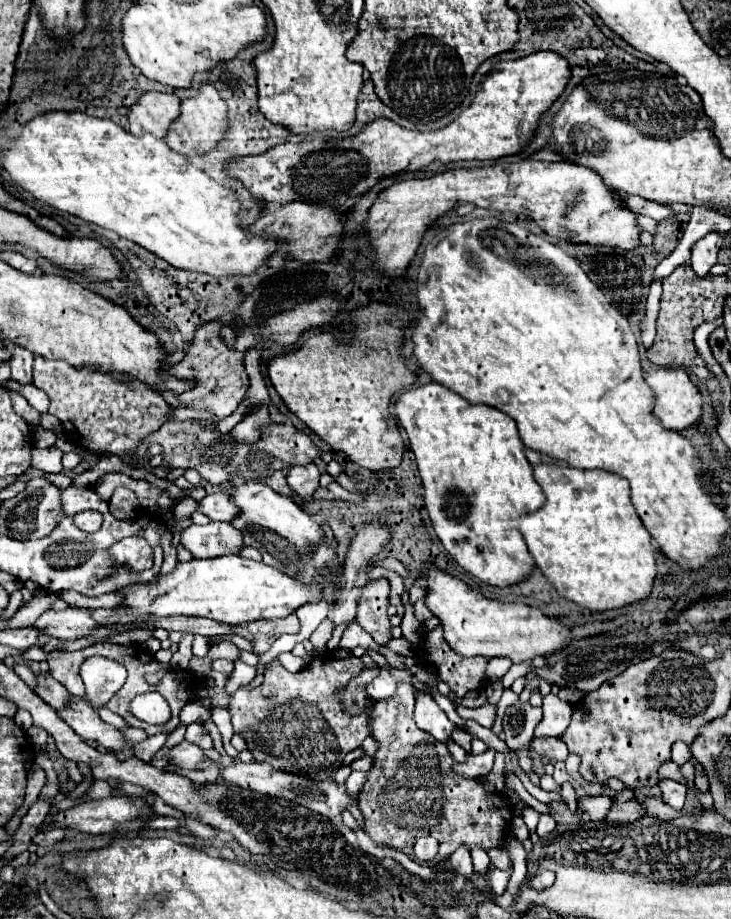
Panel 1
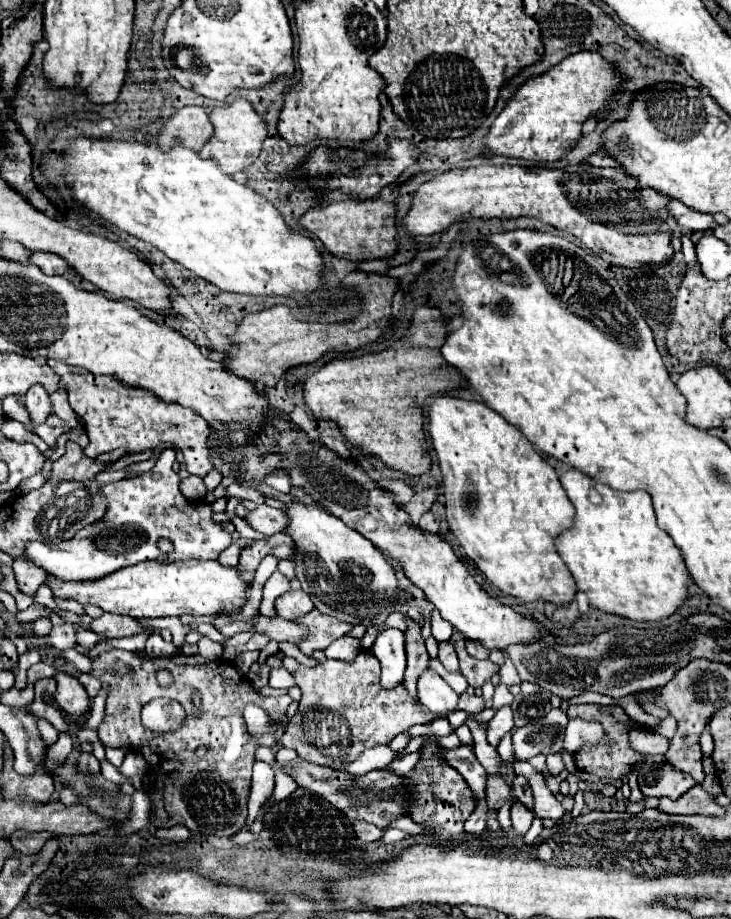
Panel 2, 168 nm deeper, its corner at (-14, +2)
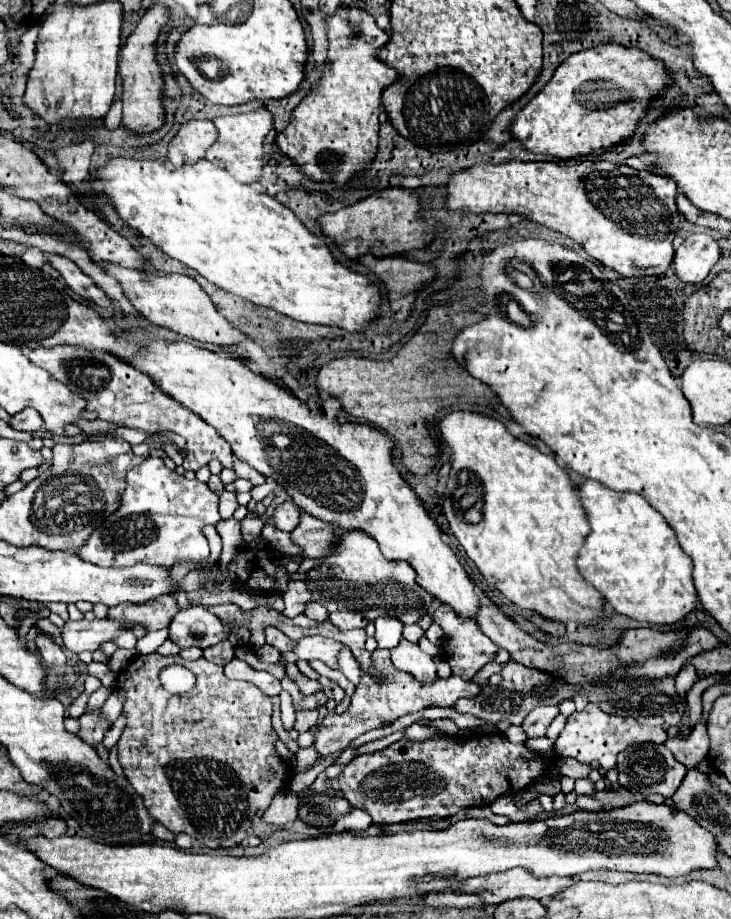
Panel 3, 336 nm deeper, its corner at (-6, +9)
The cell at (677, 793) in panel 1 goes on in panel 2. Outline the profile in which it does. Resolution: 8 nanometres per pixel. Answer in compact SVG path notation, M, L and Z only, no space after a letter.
M647 755L637 767L639 789L645 797L669 797L679 799L685 791L689 791L695 781L687 773L679 773L671 765L665 763L661 755Z

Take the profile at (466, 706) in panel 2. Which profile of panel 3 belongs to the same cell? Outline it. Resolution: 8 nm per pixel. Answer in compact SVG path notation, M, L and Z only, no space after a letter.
M375 650L373 654L373 666L381 674L381 680L375 680L367 672L361 670L361 682L355 686L355 692L351 696L351 704L343 714L329 712L323 720L319 720L309 732L313 734L315 742L313 748L319 752L319 756L331 756L347 748L357 736L373 730L383 728L391 722L395 722L401 716L421 712L425 708L451 708L459 698L475 698L481 692L481 686L477 686L471 680L461 680L459 676L449 676L447 680L435 682L435 686L419 686L415 678L411 678L407 672L399 672L387 650Z

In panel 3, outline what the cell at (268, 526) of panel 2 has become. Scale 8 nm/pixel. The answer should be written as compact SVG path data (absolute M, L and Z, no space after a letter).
M287 500L283 504L279 504L275 508L275 512L271 514L271 520L275 522L275 526L283 532L291 532L297 524L299 524L299 510L295 506L293 500Z

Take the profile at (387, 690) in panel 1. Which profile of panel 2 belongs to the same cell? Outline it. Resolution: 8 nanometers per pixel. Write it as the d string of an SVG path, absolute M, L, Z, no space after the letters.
M383 629L371 647L371 653L381 661L381 685L393 689L403 681L405 673L405 641L399 629Z

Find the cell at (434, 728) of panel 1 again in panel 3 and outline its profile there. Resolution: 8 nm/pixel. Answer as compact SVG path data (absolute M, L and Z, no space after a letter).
M401 638L399 646L391 652L391 662L395 664L397 670L409 672L423 686L431 686L433 682L439 680L433 658L427 656L425 652L421 652L417 644L413 644L405 638Z

